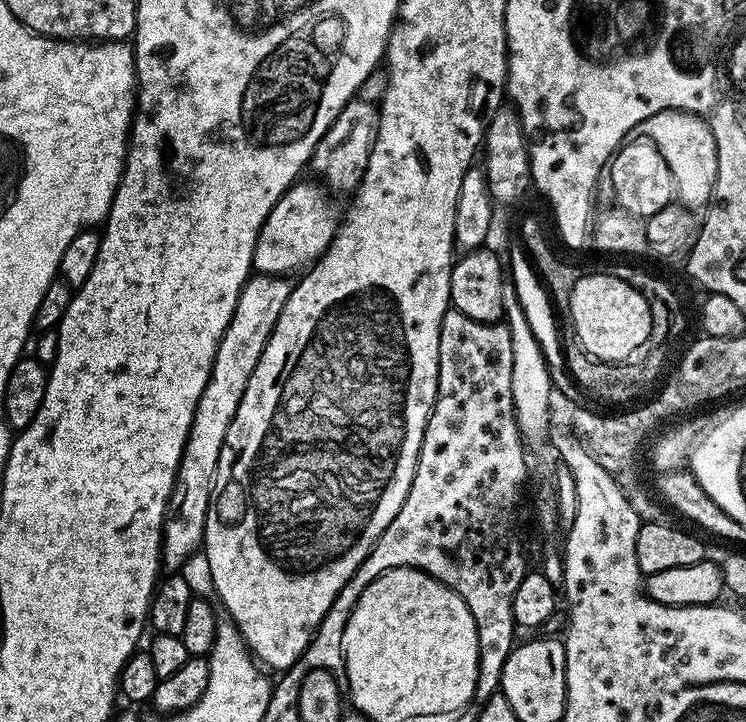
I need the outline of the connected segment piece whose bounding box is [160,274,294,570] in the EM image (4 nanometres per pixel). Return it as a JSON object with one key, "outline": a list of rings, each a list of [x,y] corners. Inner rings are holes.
{"outline":[[[252,274],[238,294],[234,314],[220,339],[206,390],[202,390],[202,398],[198,398],[194,422],[182,450],[174,490],[168,499],[168,509],[164,515],[164,541],[160,543],[160,559],[165,569],[183,569],[184,563],[194,553],[201,551],[206,514],[212,501],[212,487],[216,481],[218,458],[226,442],[226,430],[230,430],[230,422],[234,422],[234,414],[238,414],[250,374],[254,374],[254,366],[258,366],[258,358],[262,358],[262,350],[266,350],[266,342],[293,287],[293,281],[283,276]]]}

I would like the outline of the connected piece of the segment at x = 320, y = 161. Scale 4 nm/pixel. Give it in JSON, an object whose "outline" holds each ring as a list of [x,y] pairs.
{"outline":[[[353,98],[345,108],[334,118],[330,130],[322,134],[318,146],[312,152],[310,161],[311,171],[316,171],[321,181],[333,193],[348,192],[355,193],[356,187],[362,182],[366,174],[366,166],[370,162],[370,150],[372,143],[376,141],[376,122],[378,119],[378,108],[375,103],[368,100]]]}

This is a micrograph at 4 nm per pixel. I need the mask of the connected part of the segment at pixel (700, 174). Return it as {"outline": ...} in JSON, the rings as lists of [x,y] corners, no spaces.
{"outline":[[[668,109],[651,115],[644,128],[675,176],[679,201],[693,210],[711,201],[717,180],[717,142],[707,121],[690,112]]]}

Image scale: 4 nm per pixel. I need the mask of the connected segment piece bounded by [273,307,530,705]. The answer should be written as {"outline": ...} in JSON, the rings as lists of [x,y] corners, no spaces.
{"outline":[[[449,307],[447,314],[442,318],[442,326],[440,327],[440,361],[438,362],[436,401],[432,407],[428,424],[424,427],[420,457],[418,458],[416,469],[414,470],[414,482],[410,482],[410,494],[406,494],[406,502],[402,502],[402,510],[398,510],[398,514],[394,514],[394,522],[390,522],[390,526],[386,526],[386,530],[376,539],[376,545],[370,549],[368,556],[358,566],[358,570],[354,570],[350,582],[346,582],[346,586],[342,586],[338,597],[331,604],[330,610],[323,616],[322,622],[316,628],[316,633],[312,636],[310,643],[308,643],[307,650],[305,650],[296,663],[292,664],[291,667],[281,675],[283,677],[280,680],[277,679],[277,682],[273,685],[273,689],[277,690],[277,692],[296,691],[301,686],[301,682],[306,675],[314,669],[343,669],[344,658],[341,640],[345,624],[359,596],[376,578],[384,572],[396,567],[416,568],[418,571],[424,571],[426,575],[433,576],[436,580],[440,580],[442,583],[453,588],[468,605],[474,606],[473,611],[477,622],[478,642],[480,643],[480,661],[478,662],[477,685],[474,686],[473,701],[475,701],[477,705],[485,704],[485,702],[498,691],[500,679],[502,678],[502,666],[506,666],[506,658],[512,653],[514,641],[517,639],[517,637],[515,638],[516,632],[518,633],[518,625],[514,618],[514,610],[512,609],[514,606],[514,594],[518,594],[518,586],[530,568],[530,565],[528,565],[528,556],[524,553],[524,544],[520,541],[520,503],[524,500],[524,483],[528,480],[530,460],[526,455],[526,447],[524,441],[521,439],[519,426],[516,424],[515,406],[511,398],[512,373],[513,347],[511,346],[511,332],[508,329],[508,325],[504,322],[475,320],[466,314],[462,314],[457,308]]]}

